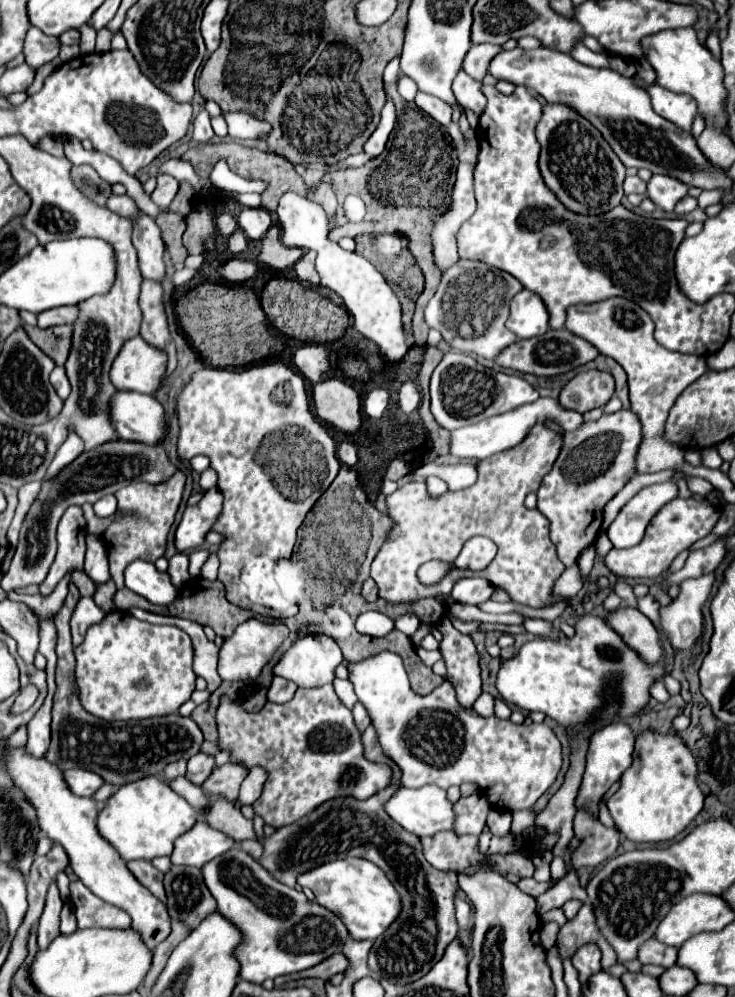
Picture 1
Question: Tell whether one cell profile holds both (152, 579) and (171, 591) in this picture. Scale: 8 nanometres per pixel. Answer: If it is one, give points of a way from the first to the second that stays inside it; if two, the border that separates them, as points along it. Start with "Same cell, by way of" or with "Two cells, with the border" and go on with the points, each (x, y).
Same cell, by way of (162, 587)

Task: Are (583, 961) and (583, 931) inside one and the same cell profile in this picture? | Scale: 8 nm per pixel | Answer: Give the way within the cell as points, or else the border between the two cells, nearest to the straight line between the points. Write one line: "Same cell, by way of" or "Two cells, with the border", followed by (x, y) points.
Two cells, with the border (572, 957), (573, 954), (581, 946), (584, 946), (588, 943), (595, 943), (597, 944), (597, 946), (599, 946), (602, 952), (603, 970)

